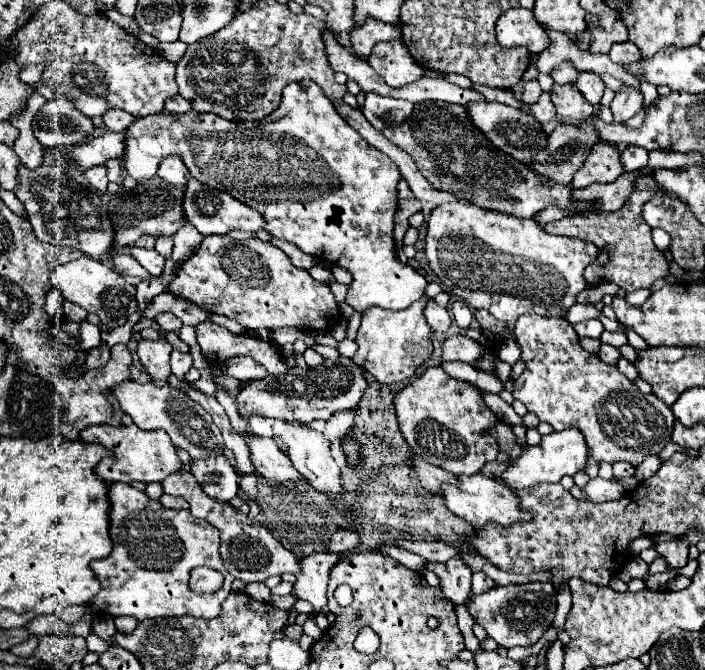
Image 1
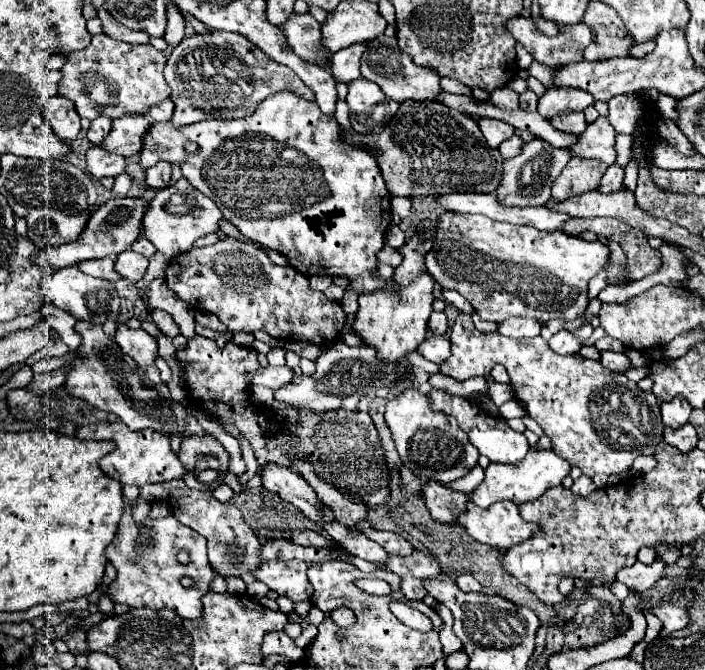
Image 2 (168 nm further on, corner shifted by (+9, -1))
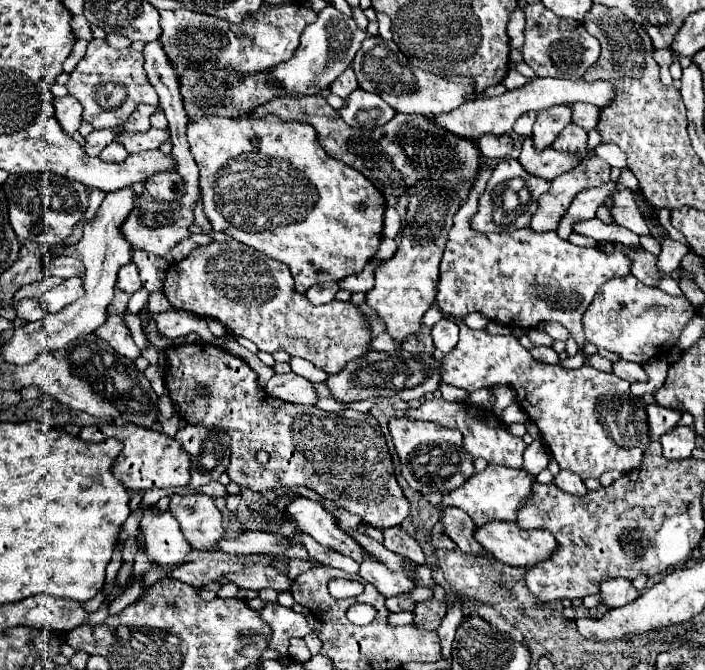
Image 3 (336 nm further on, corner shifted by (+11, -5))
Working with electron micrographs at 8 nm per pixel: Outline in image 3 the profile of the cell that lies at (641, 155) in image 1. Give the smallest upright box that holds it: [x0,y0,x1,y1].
[557,181,617,239]

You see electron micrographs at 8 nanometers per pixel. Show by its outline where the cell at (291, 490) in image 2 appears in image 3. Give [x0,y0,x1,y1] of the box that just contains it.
[289,497,369,563]

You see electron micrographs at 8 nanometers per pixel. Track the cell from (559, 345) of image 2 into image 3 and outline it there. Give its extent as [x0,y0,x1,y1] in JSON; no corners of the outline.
[529,347,559,363]

